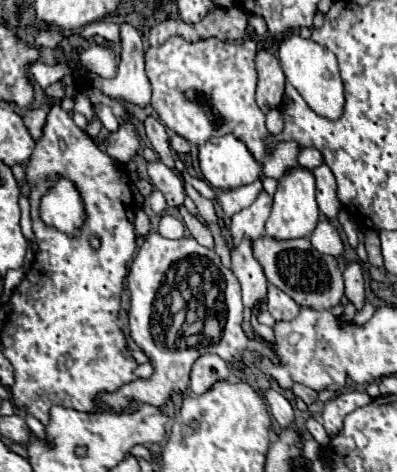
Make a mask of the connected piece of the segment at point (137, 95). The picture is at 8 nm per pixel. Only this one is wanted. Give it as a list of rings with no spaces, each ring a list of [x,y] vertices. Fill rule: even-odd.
[[[120,24],[122,32],[122,60],[118,68],[118,76],[112,80],[104,78],[94,78],[94,84],[102,94],[116,98],[116,100],[126,100],[138,108],[150,106],[150,82],[144,74],[144,54],[142,54],[141,33],[130,26],[130,24]]]

